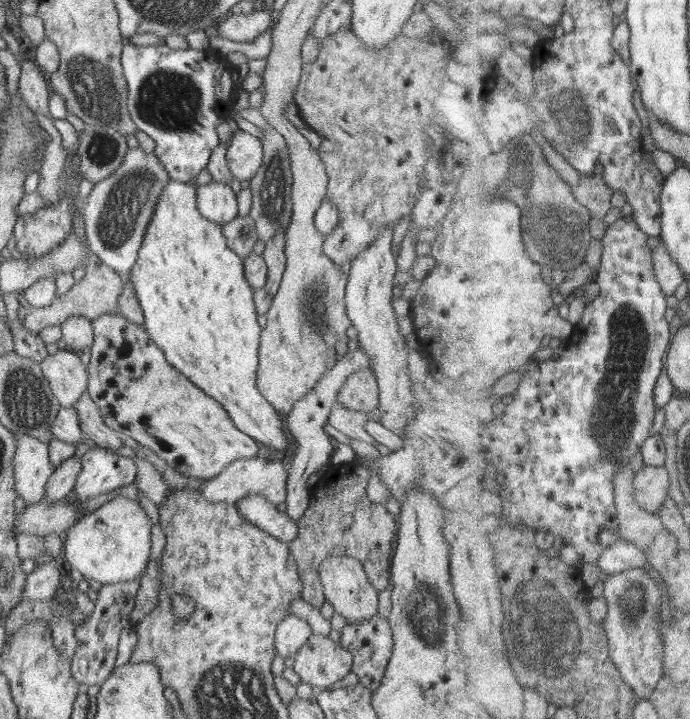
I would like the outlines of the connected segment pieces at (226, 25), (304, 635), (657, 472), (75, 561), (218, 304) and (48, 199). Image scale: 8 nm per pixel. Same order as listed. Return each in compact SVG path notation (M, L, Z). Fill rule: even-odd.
M264 7L248 15L229 14L221 19L216 27L219 28L220 37L223 39L244 43L254 41L269 30L273 21L272 10Z
M289 614L278 622L274 640L275 648L284 658L295 658L296 651L308 642L312 633L307 620Z
M646 465L636 475L636 496L646 510L658 513L672 499L672 474L667 465Z
M116 496L114 500L107 502L98 510L94 510L92 514L84 515L63 535L61 560L68 568L79 570L85 579L97 580L103 585L140 578L150 560L152 521L138 503L126 498L126 496Z
M166 181L127 281L132 282L135 298L144 315L143 326L156 346L161 348L166 361L200 390L222 403L236 428L244 434L256 442L287 450L288 438L278 412L260 394L256 383L263 321L257 316L254 290L245 280L243 259L227 246L221 228L198 211L194 182Z
M36 113L36 118L40 120L40 125L48 131L51 138L39 170L40 181L37 187L38 194L44 198L44 208L50 208L64 197L62 185L60 185L60 174L65 164L66 151L62 146L62 136L53 125L53 120L42 113Z

